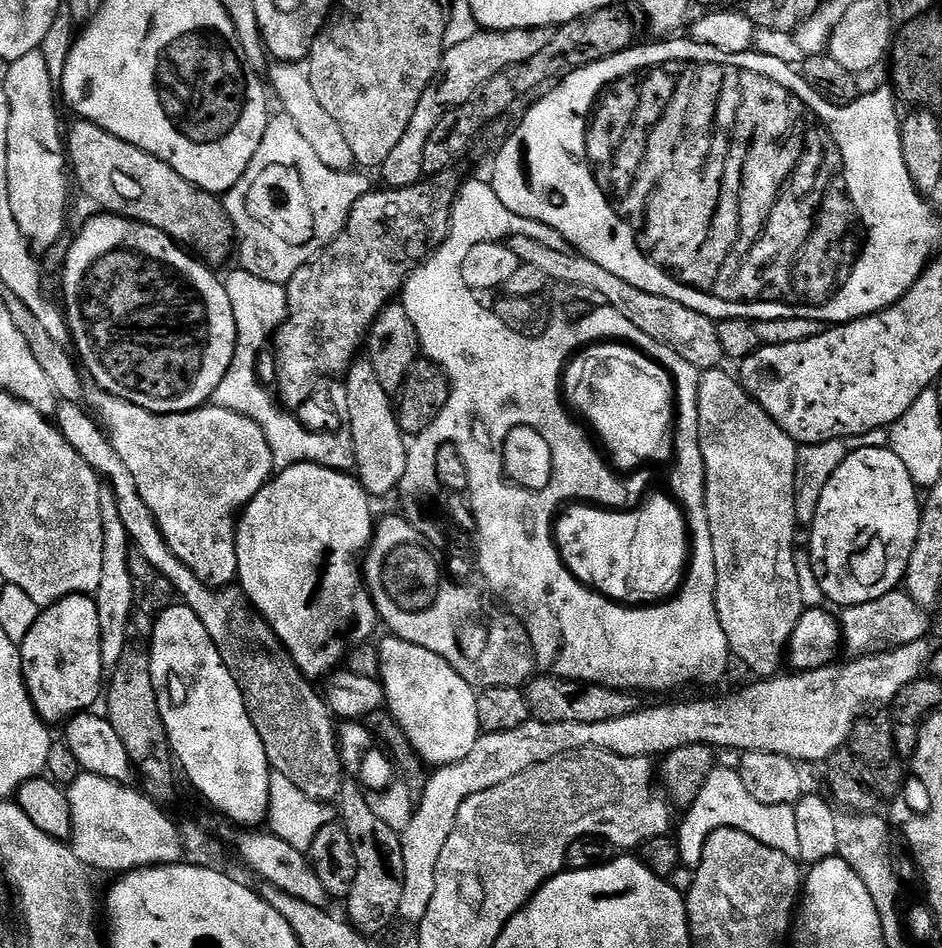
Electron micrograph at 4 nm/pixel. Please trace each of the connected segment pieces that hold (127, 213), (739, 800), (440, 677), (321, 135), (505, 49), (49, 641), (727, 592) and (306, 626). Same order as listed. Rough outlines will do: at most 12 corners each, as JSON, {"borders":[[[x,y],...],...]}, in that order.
{"borders":[[[89,120],[66,160],[97,209],[162,230],[217,266],[219,195]],[[712,769],[675,837],[695,870],[723,828],[799,857],[795,807],[766,806]],[[379,641],[387,711],[425,764],[466,758],[477,689],[445,660]],[[271,66],[283,115],[330,170],[353,171],[354,152],[322,110],[303,67]],[[547,28],[476,30],[445,51],[378,175],[421,183],[426,141],[450,109],[534,58]],[[47,605],[18,647],[45,724],[101,699],[98,606]],[[723,367],[698,434],[729,653],[781,671],[805,606],[798,445]],[[277,471],[237,519],[239,591],[299,672],[380,624],[355,475]]]}

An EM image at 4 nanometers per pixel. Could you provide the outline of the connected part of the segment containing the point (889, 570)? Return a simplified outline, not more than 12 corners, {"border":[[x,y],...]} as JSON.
{"border":[[890,447],[849,451],[810,526],[825,601],[897,591],[921,493]]}

